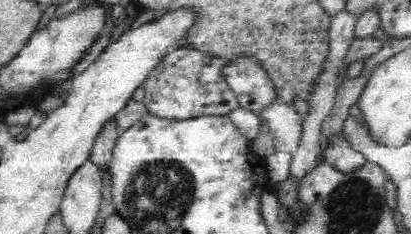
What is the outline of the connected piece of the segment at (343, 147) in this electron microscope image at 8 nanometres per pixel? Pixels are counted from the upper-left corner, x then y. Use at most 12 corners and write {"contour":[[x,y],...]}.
{"contour":[[344,135],[331,140],[326,164],[344,175],[363,169],[367,159]]}

